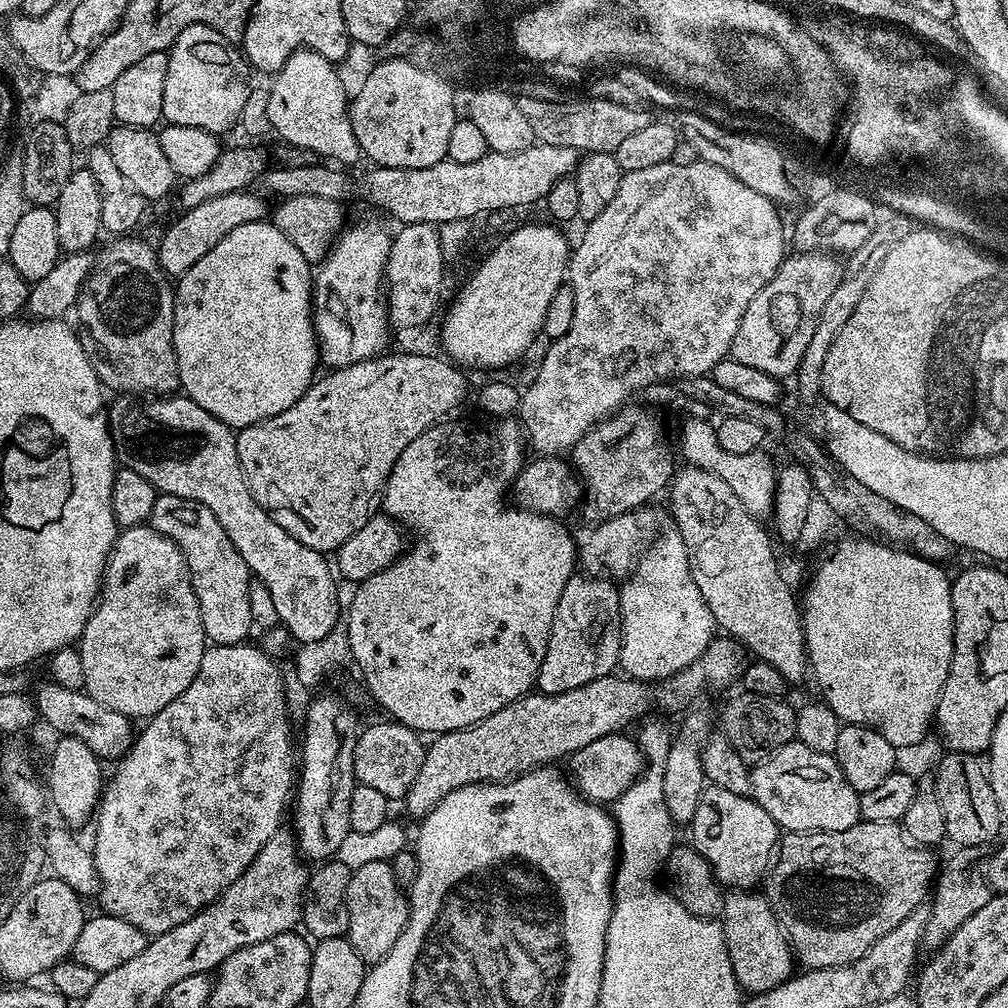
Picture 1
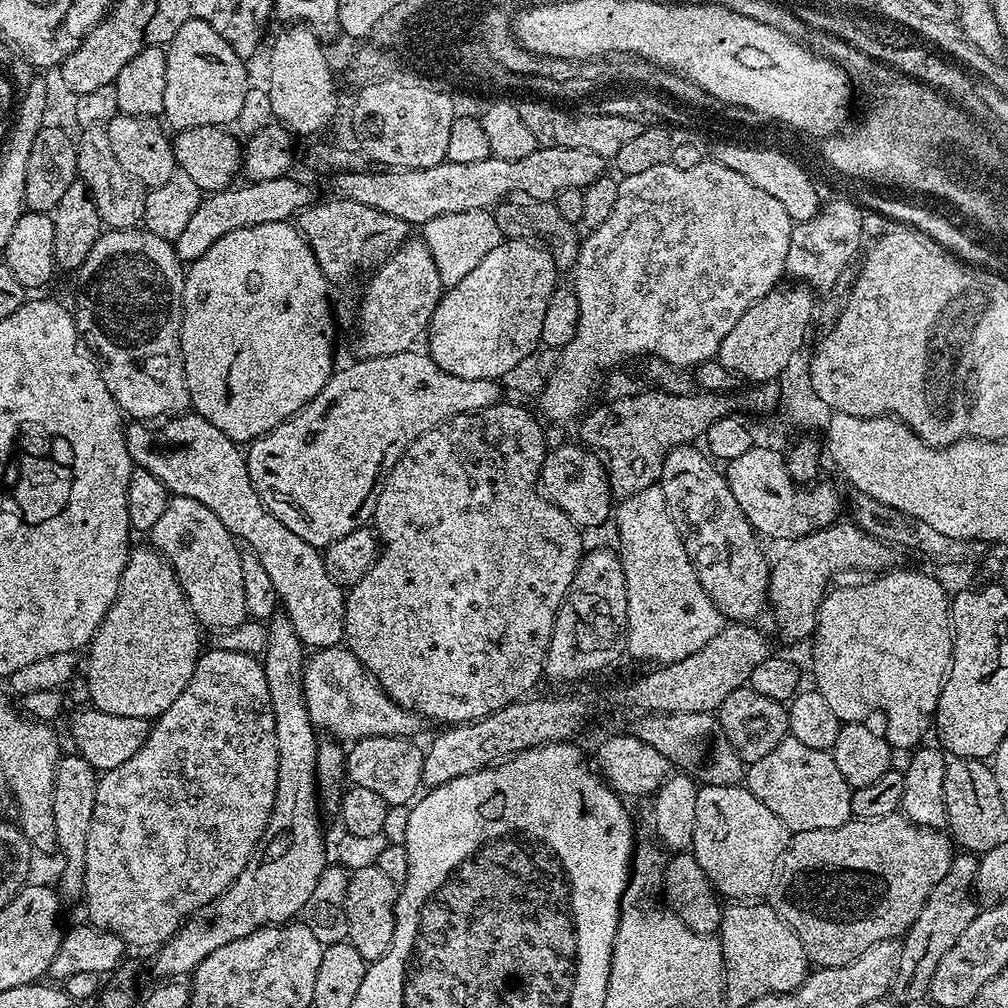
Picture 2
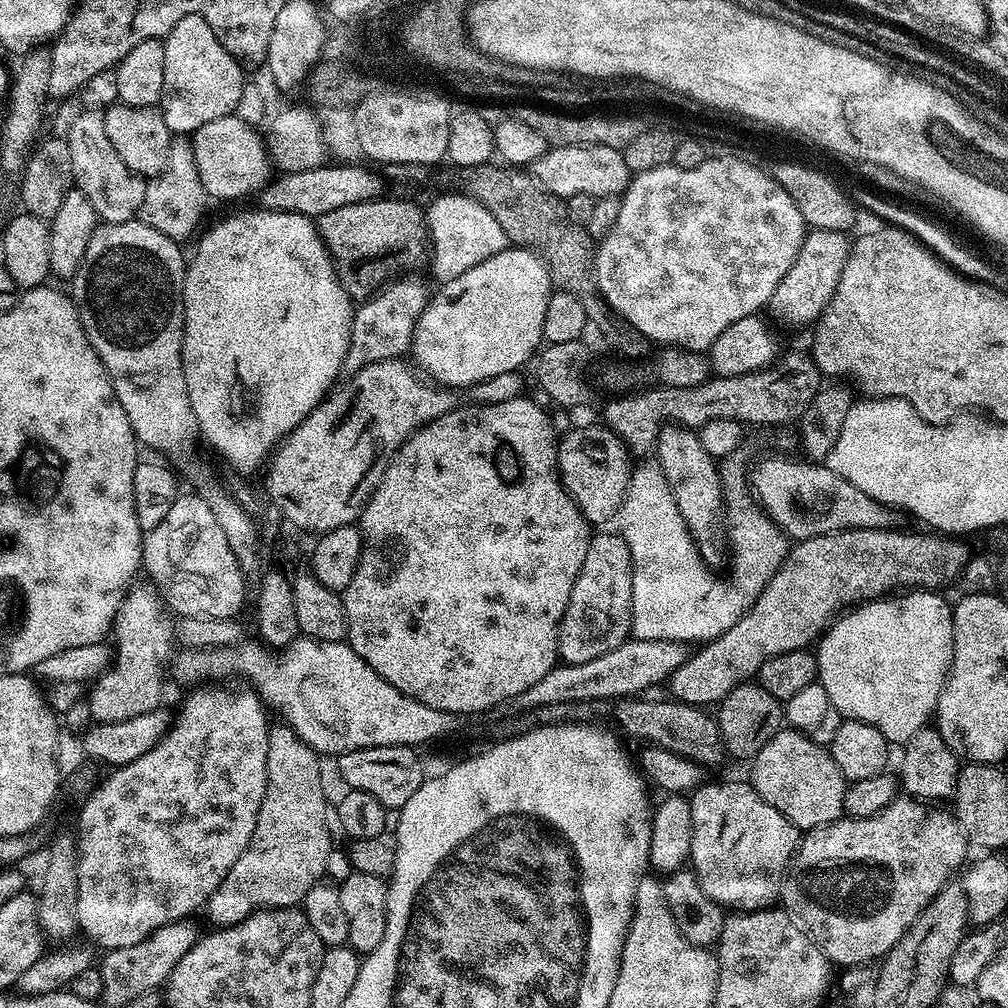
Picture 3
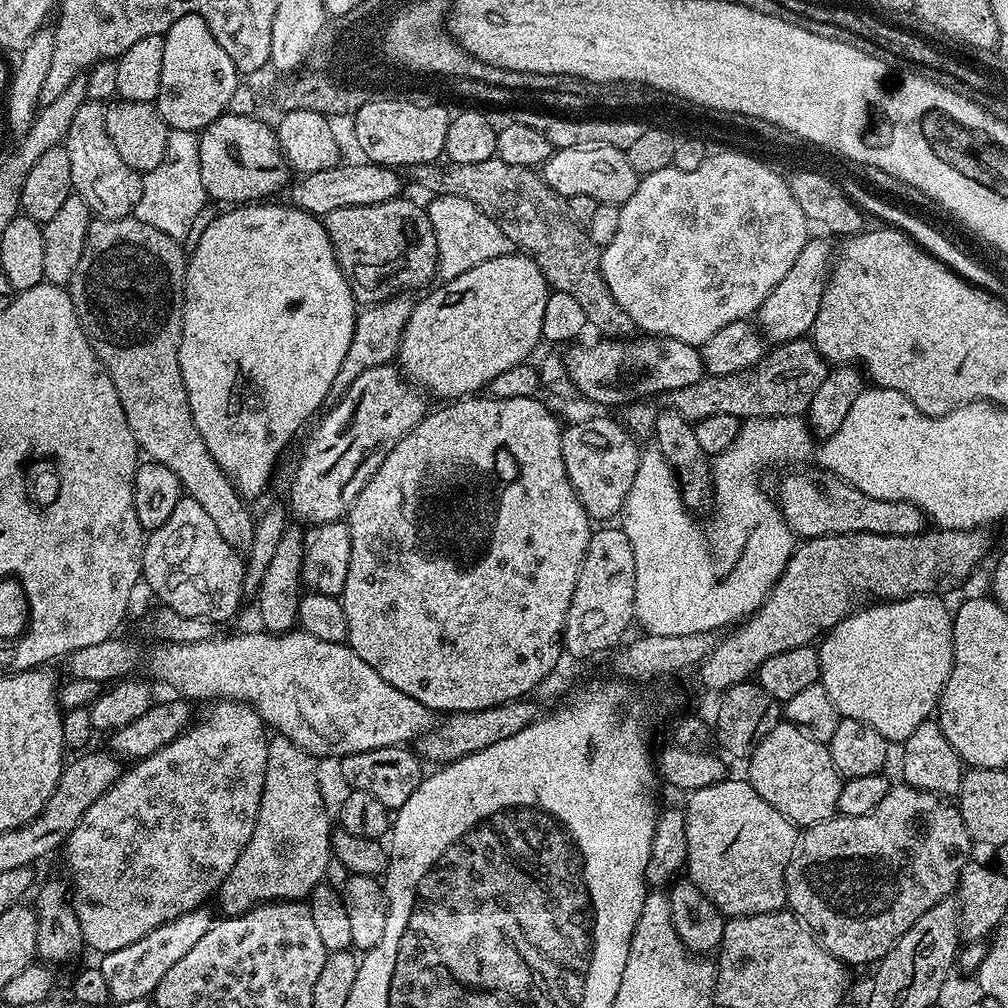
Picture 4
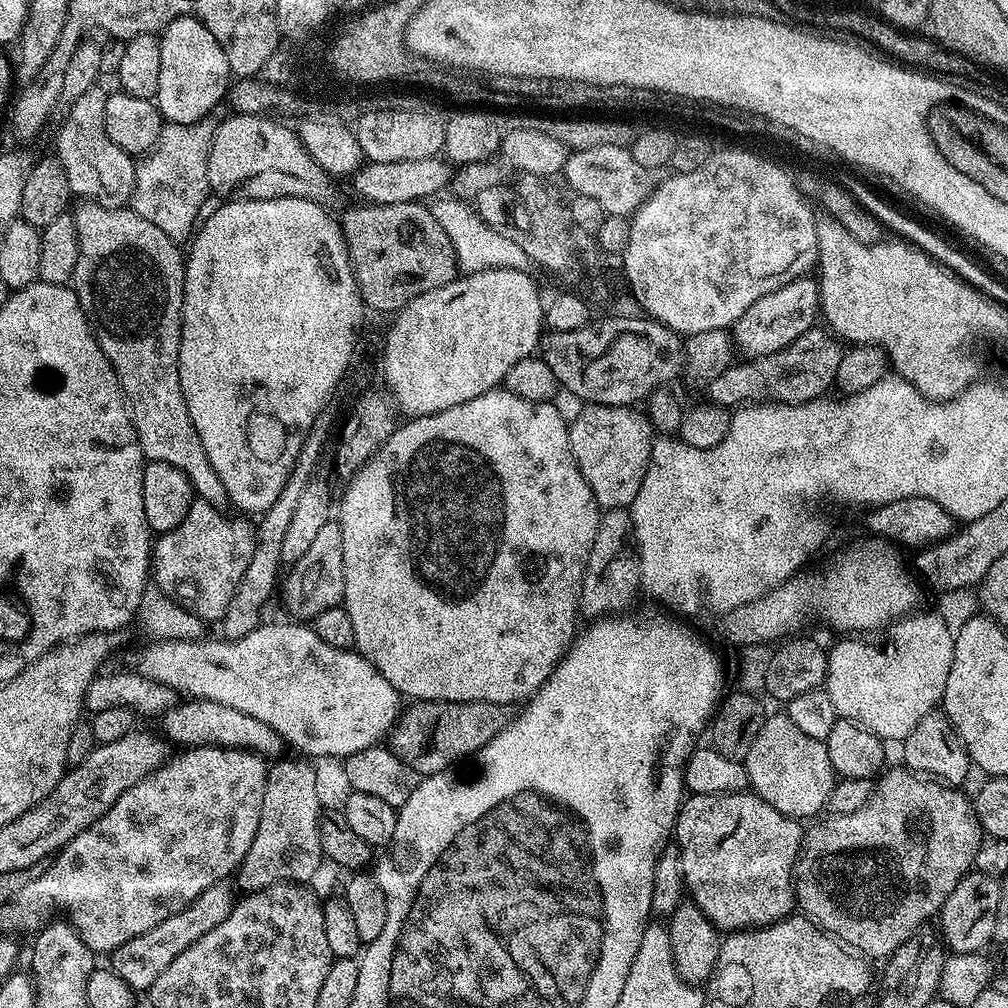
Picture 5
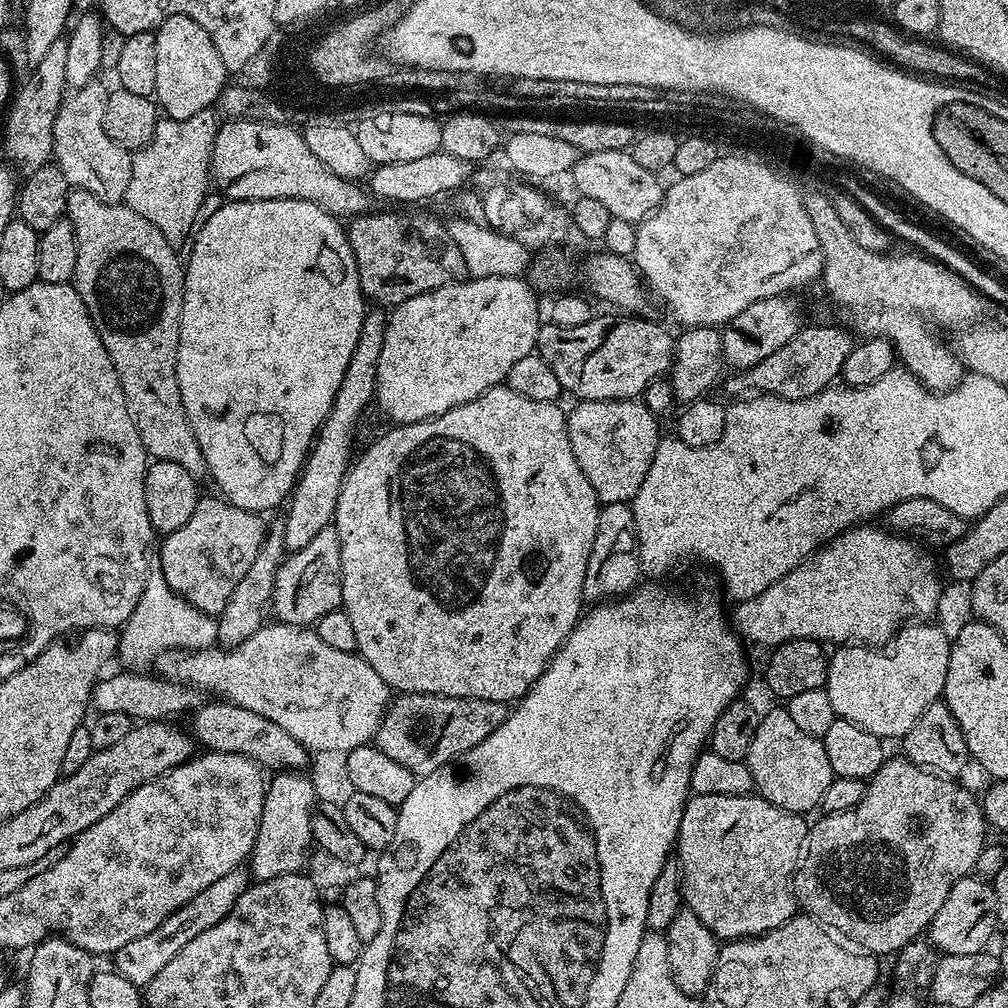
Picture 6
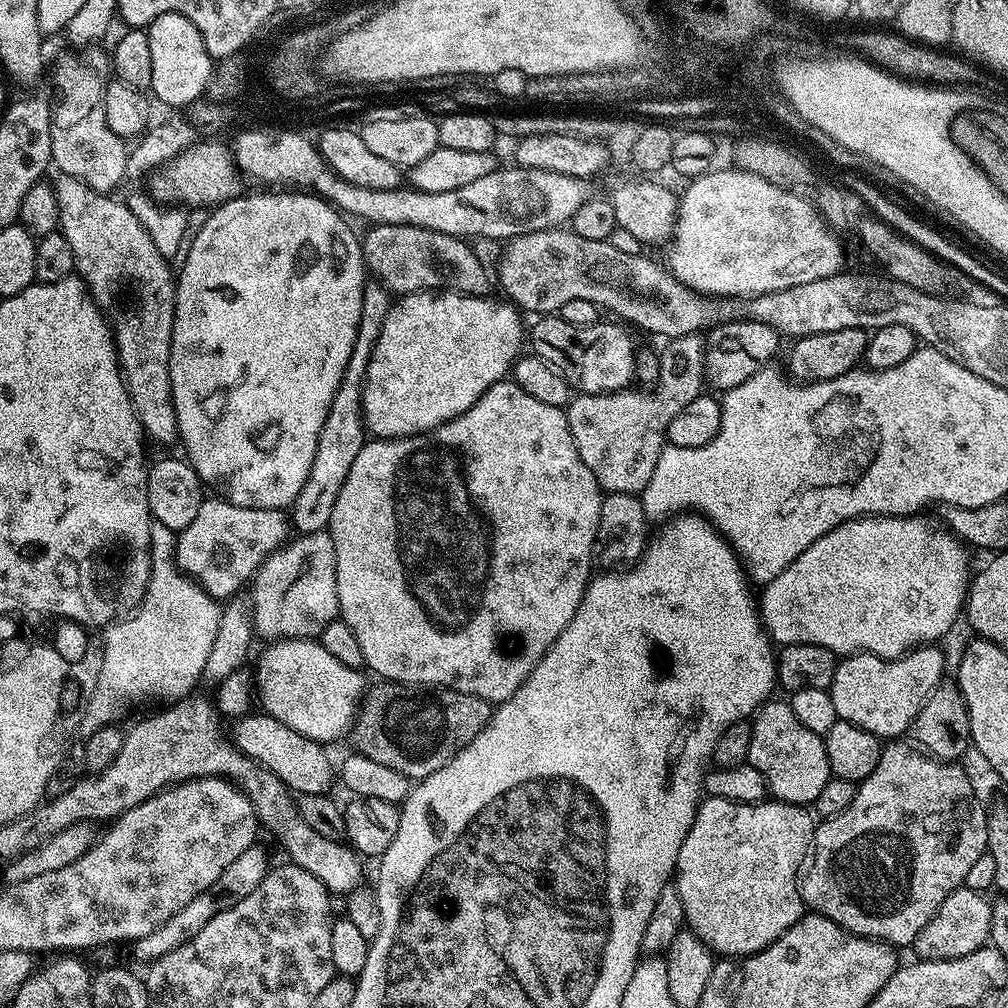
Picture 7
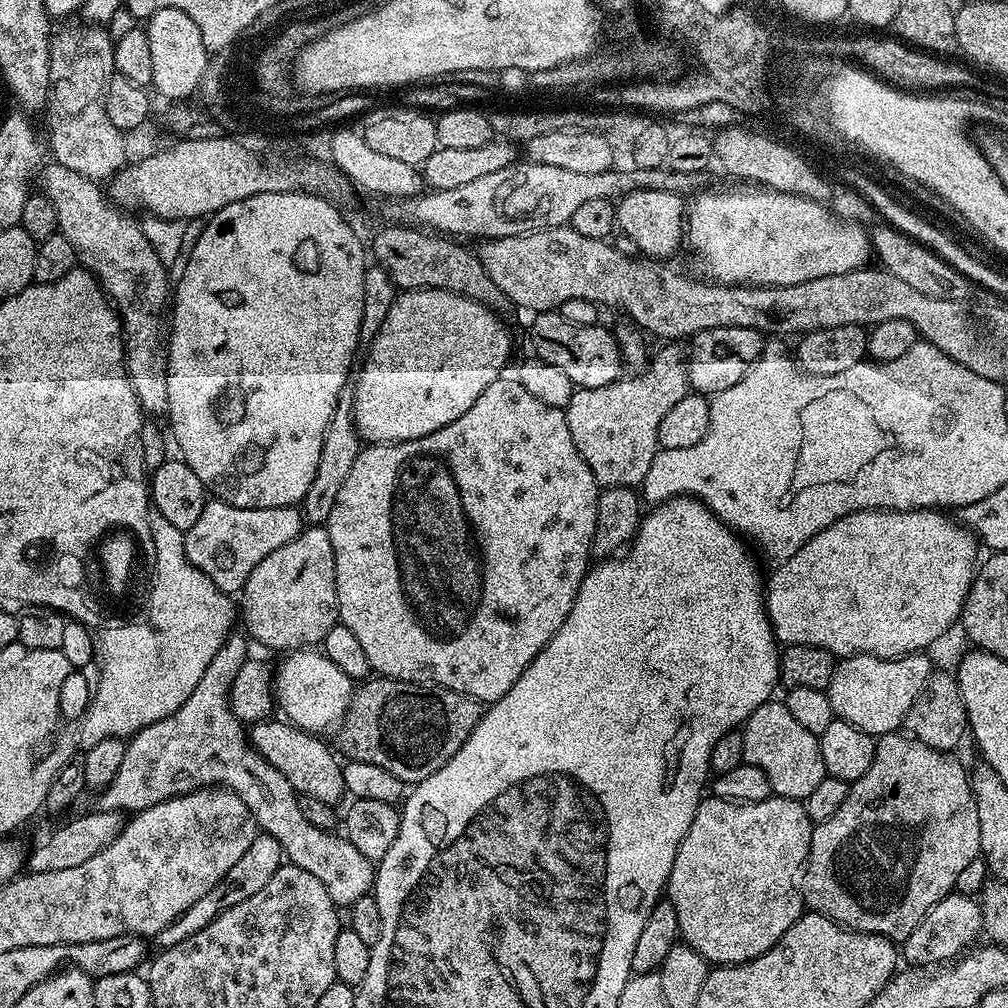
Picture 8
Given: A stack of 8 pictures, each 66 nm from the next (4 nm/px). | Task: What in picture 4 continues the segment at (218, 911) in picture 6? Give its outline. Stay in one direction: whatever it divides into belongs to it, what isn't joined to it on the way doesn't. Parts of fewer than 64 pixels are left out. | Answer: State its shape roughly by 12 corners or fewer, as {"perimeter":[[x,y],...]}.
{"perimeter":[[211,907],[103,953],[109,997],[148,1000],[214,923]]}

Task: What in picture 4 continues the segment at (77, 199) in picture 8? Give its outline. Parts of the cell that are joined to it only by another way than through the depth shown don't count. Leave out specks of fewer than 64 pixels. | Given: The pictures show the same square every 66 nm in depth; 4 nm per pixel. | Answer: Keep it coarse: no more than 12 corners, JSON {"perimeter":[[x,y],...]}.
{"perimeter":[[93,219],[72,301],[137,449],[236,552],[244,505],[178,366],[186,252]]}

